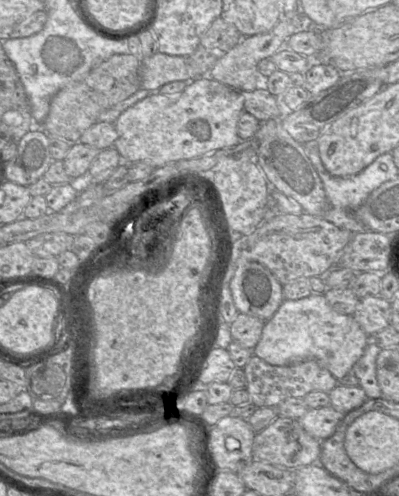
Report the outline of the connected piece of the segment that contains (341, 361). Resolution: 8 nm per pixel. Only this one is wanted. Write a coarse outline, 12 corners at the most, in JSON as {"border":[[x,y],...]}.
{"border":[[324,294],[283,300],[253,355],[315,360],[339,381],[368,335]]}

